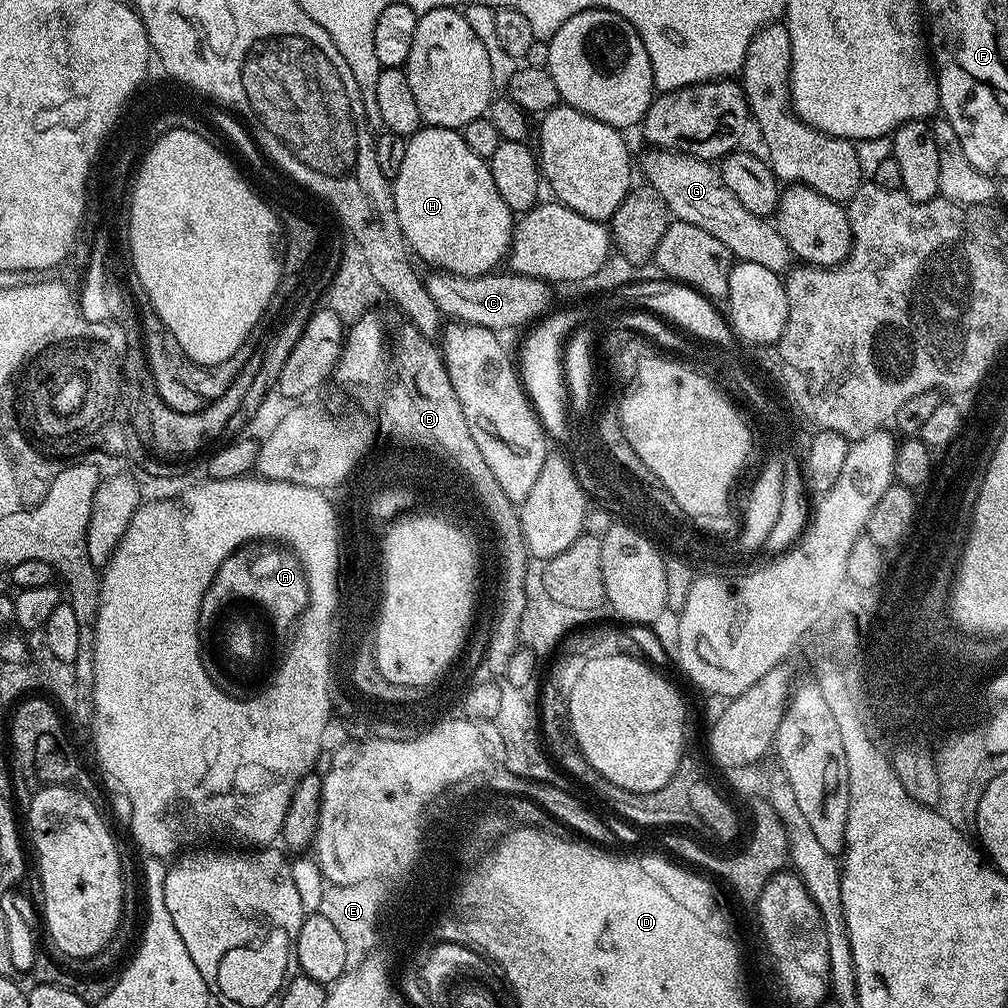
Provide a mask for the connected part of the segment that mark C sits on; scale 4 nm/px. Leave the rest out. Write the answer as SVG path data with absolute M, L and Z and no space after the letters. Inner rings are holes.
M436 270L426 283L434 306L445 317L461 324L477 324L491 332L504 334L507 328L520 328L539 321L553 307L553 285L529 276L489 274L487 276L456 276L453 272ZM532 320L532 321L531 321Z

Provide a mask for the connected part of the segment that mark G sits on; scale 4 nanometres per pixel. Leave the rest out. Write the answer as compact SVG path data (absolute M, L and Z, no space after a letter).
M648 150L644 156L644 176L648 179L645 181L662 194L675 219L690 222L690 226L702 226L706 234L714 234L737 261L758 262L758 266L766 266L766 270L774 270L777 274L787 273L793 267L790 246L786 246L786 238L782 238L775 223L758 214L750 214L750 210L730 194L715 163L681 152Z

